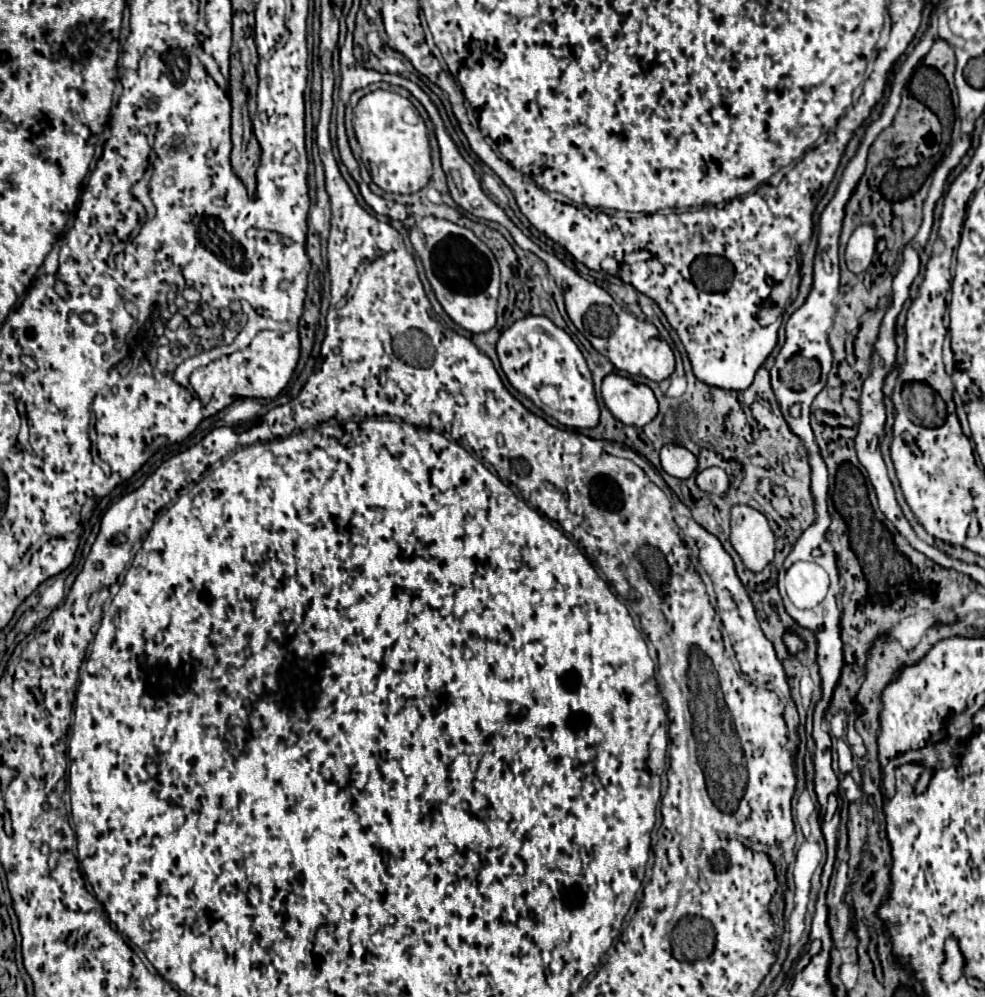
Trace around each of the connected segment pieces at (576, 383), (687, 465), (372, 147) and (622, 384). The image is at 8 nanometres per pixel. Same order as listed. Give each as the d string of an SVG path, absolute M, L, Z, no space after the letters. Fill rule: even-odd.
M528 315L524 319L518 319L500 335L496 349L502 371L506 373L510 385L518 393L526 395L534 405L542 407L556 421L574 429L592 429L600 423L600 407L596 401L592 373L586 365L586 359L580 353L578 345L570 339L570 335L556 327L548 317ZM544 385L550 385L558 391L560 407L556 411L546 407L538 397L538 391Z
M675 444L664 445L659 457L662 461L662 469L672 477L688 479L698 471L698 457L690 453L686 447Z
M374 91L360 99L354 109L356 115L356 139L362 147L362 163L370 171L372 181L390 193L410 195L428 185L432 177L430 143L426 125L422 119L418 123L406 123L404 113L412 103L392 91Z
M608 375L602 383L602 399L606 403L606 407L610 409L610 413L622 421L624 425L634 425L634 427L644 427L648 425L656 413L658 413L658 401L652 393L652 389L648 385L640 385L640 383L634 383L632 379L628 377L622 377L622 375Z

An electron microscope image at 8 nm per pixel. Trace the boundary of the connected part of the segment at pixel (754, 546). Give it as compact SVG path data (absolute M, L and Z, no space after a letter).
M748 505L730 509L732 547L750 571L762 571L774 559L774 533L762 513Z

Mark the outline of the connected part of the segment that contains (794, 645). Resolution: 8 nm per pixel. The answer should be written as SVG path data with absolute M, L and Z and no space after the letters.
M784 631L782 639L784 639L784 645L786 645L788 653L794 655L794 657L806 649L806 641L800 635L796 635L794 631Z

